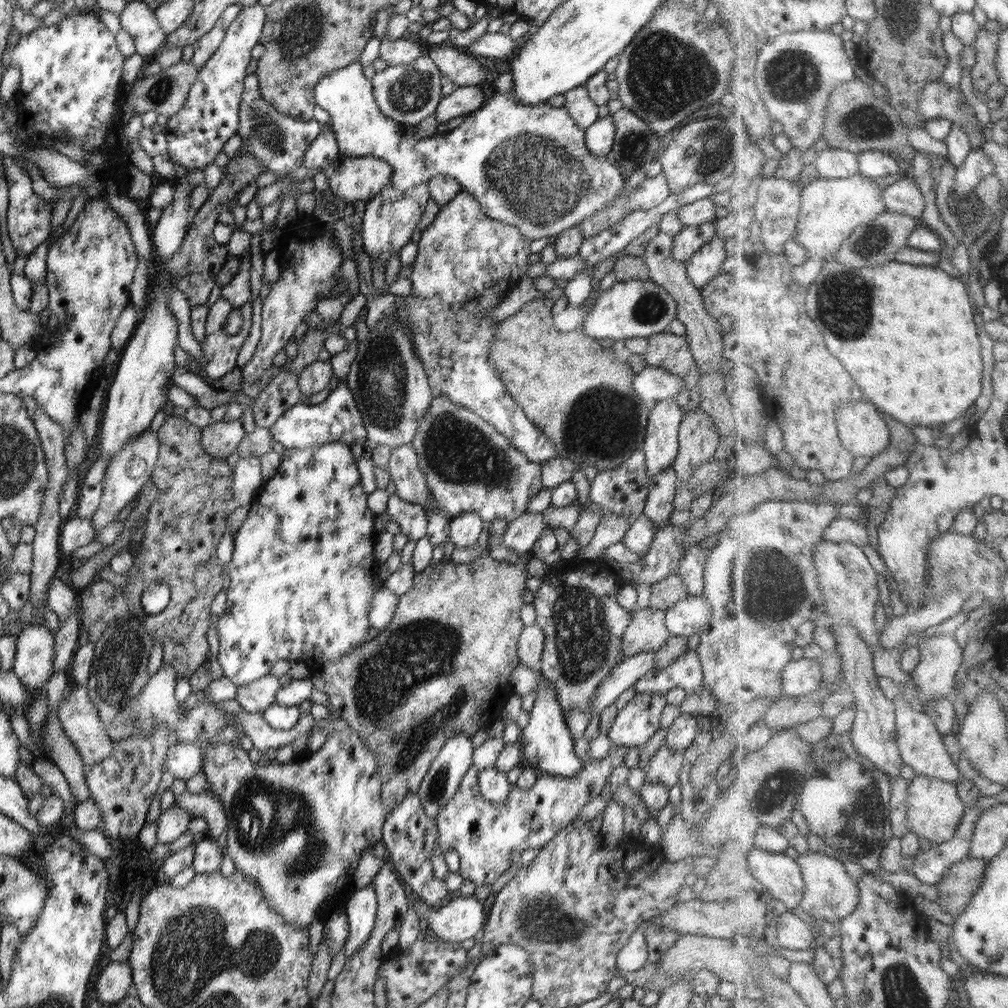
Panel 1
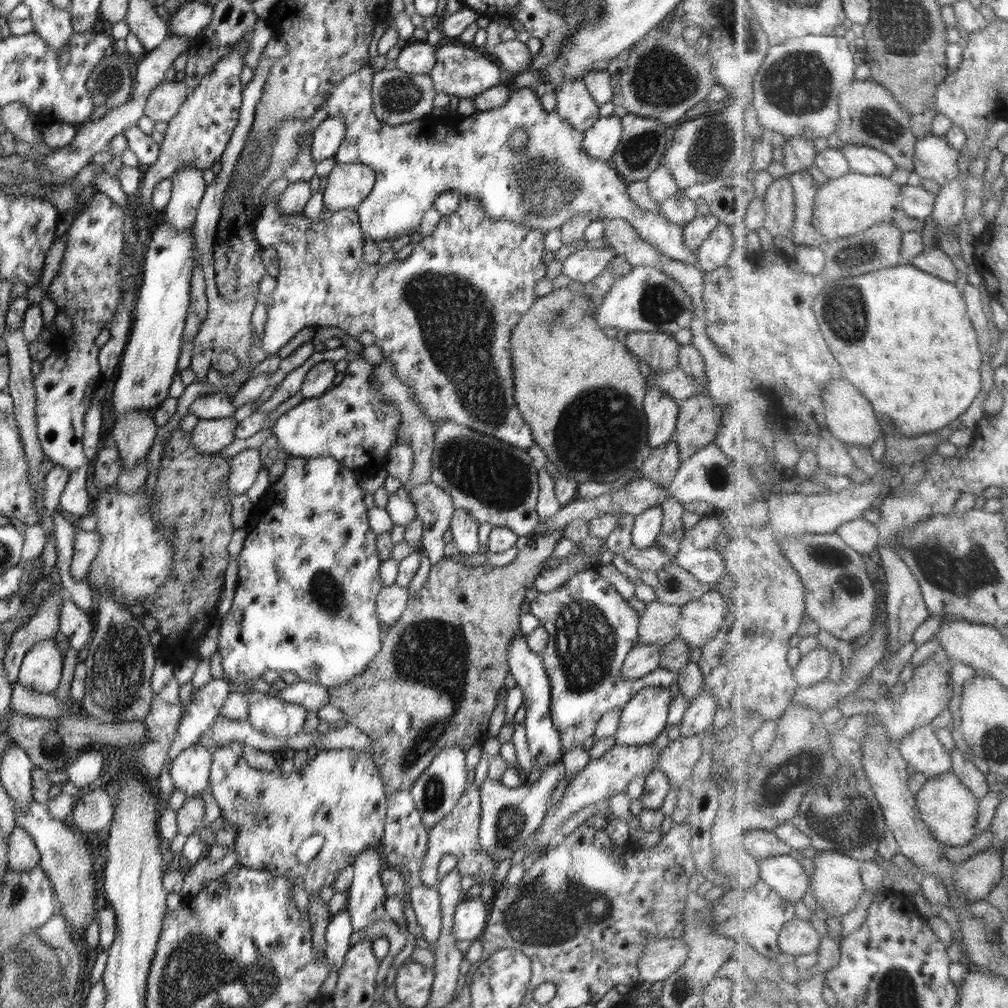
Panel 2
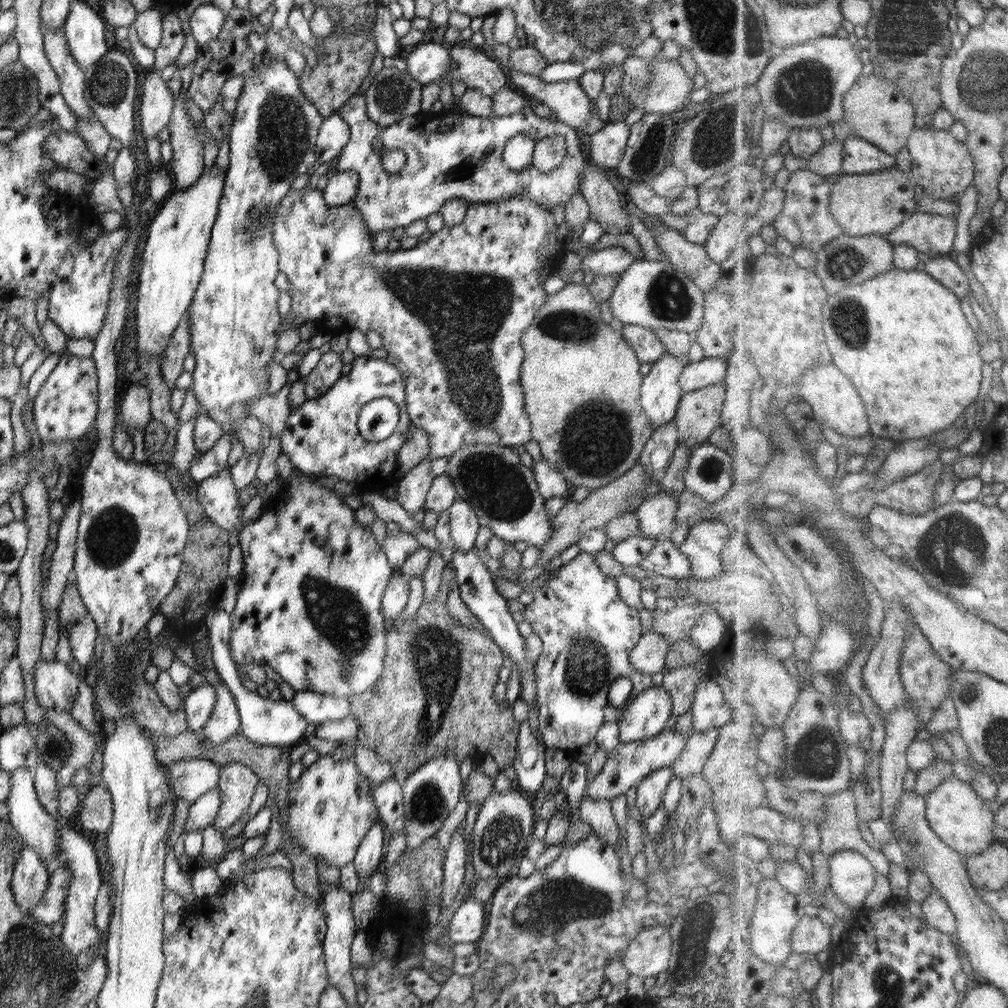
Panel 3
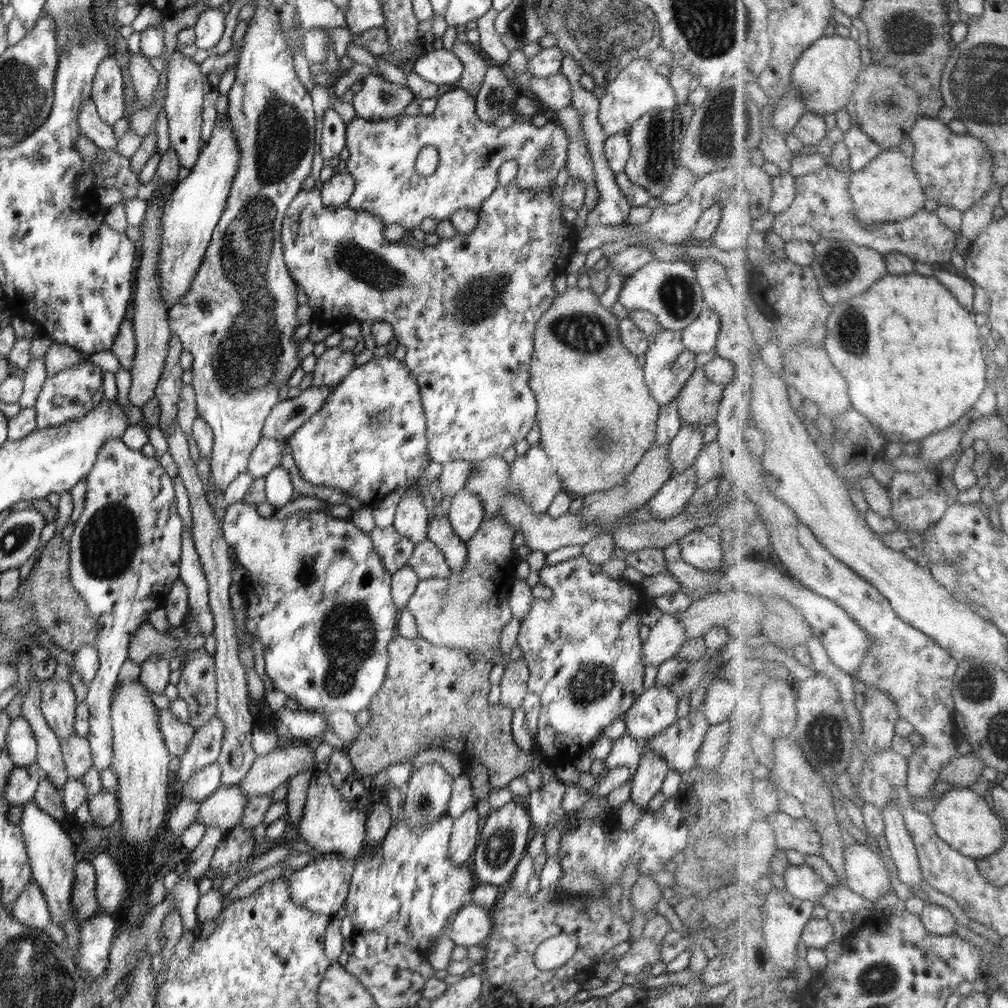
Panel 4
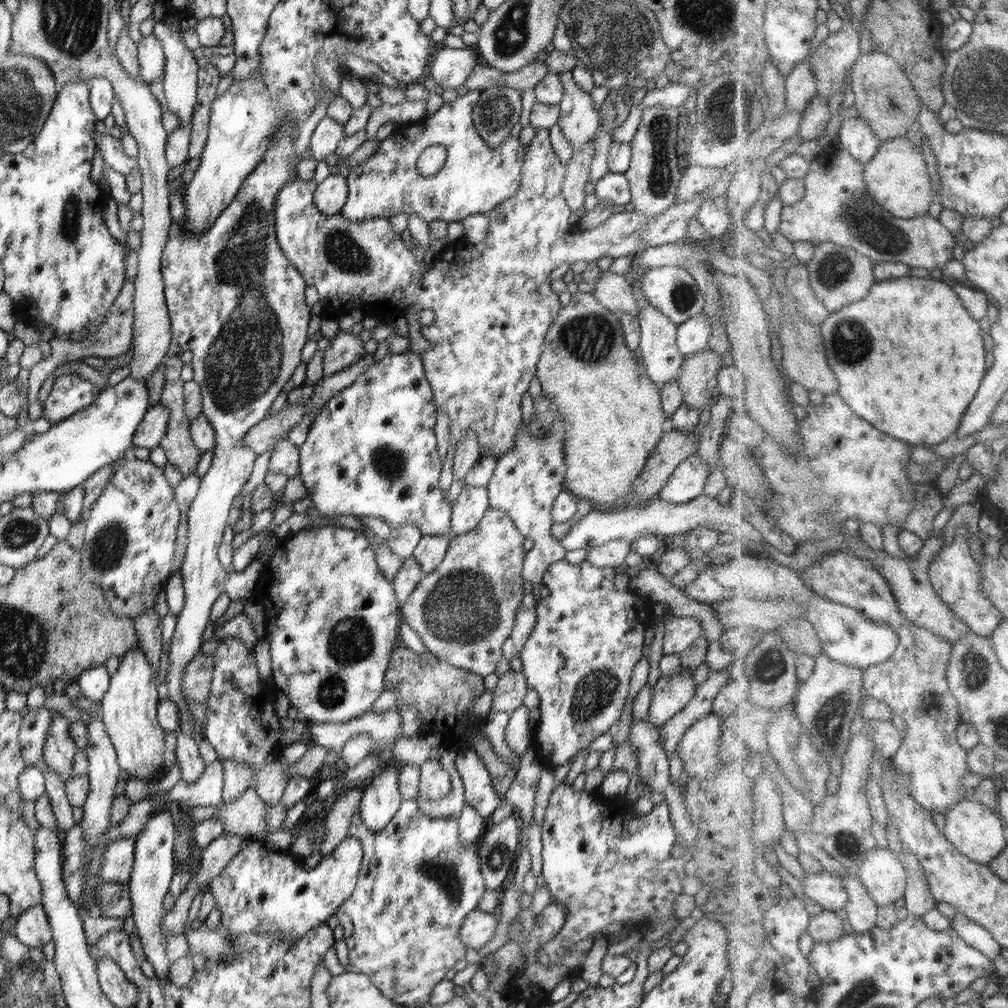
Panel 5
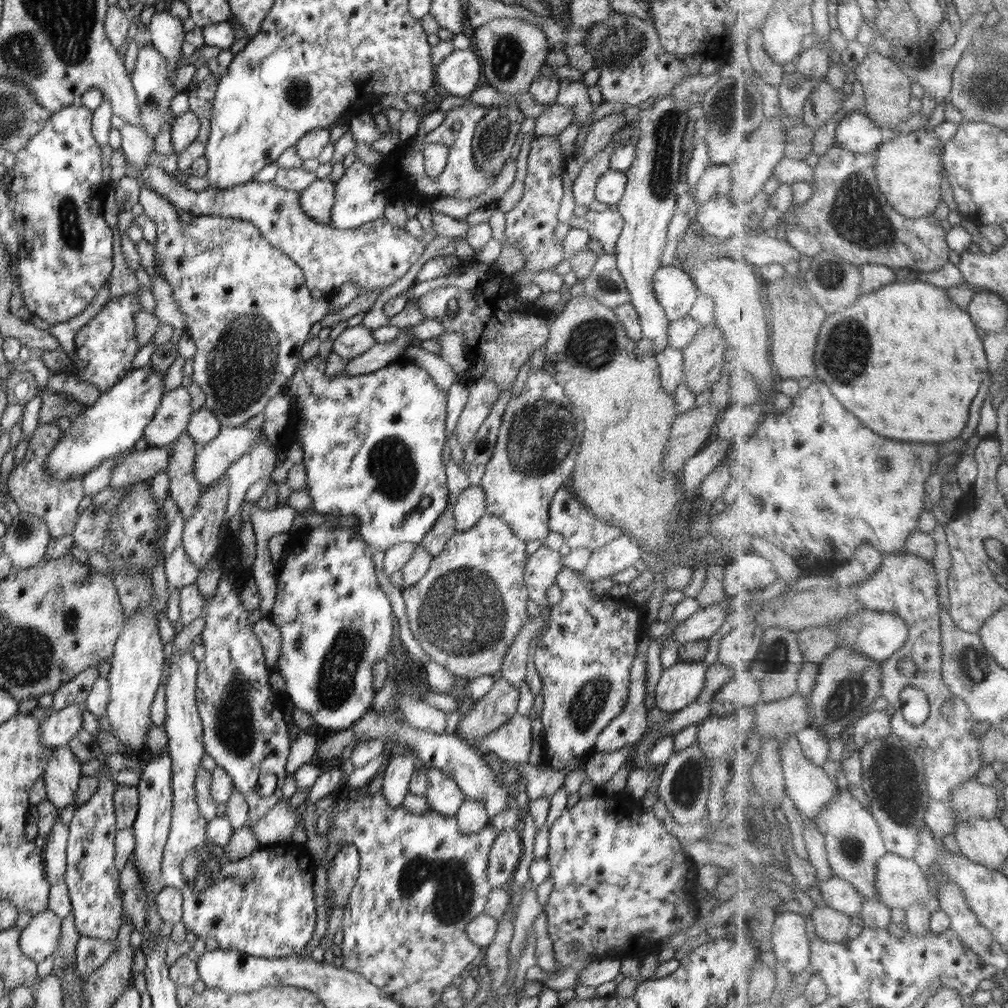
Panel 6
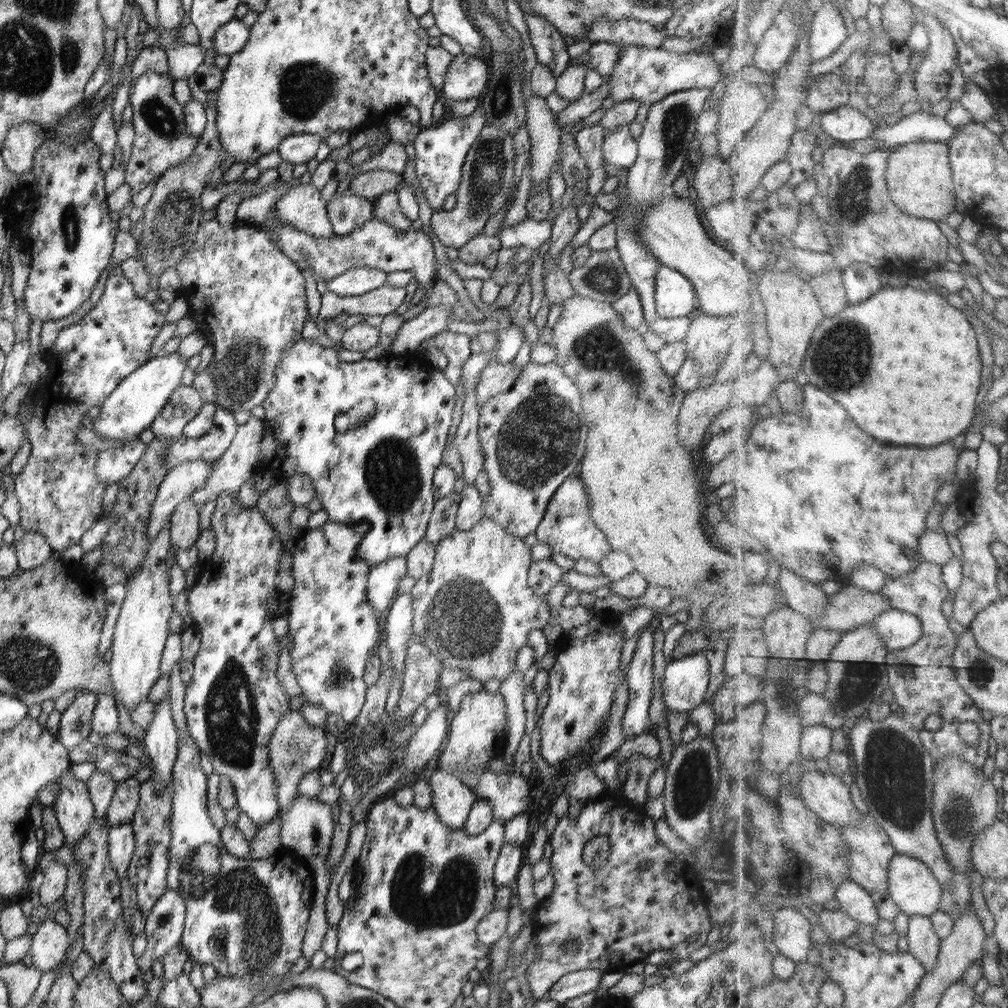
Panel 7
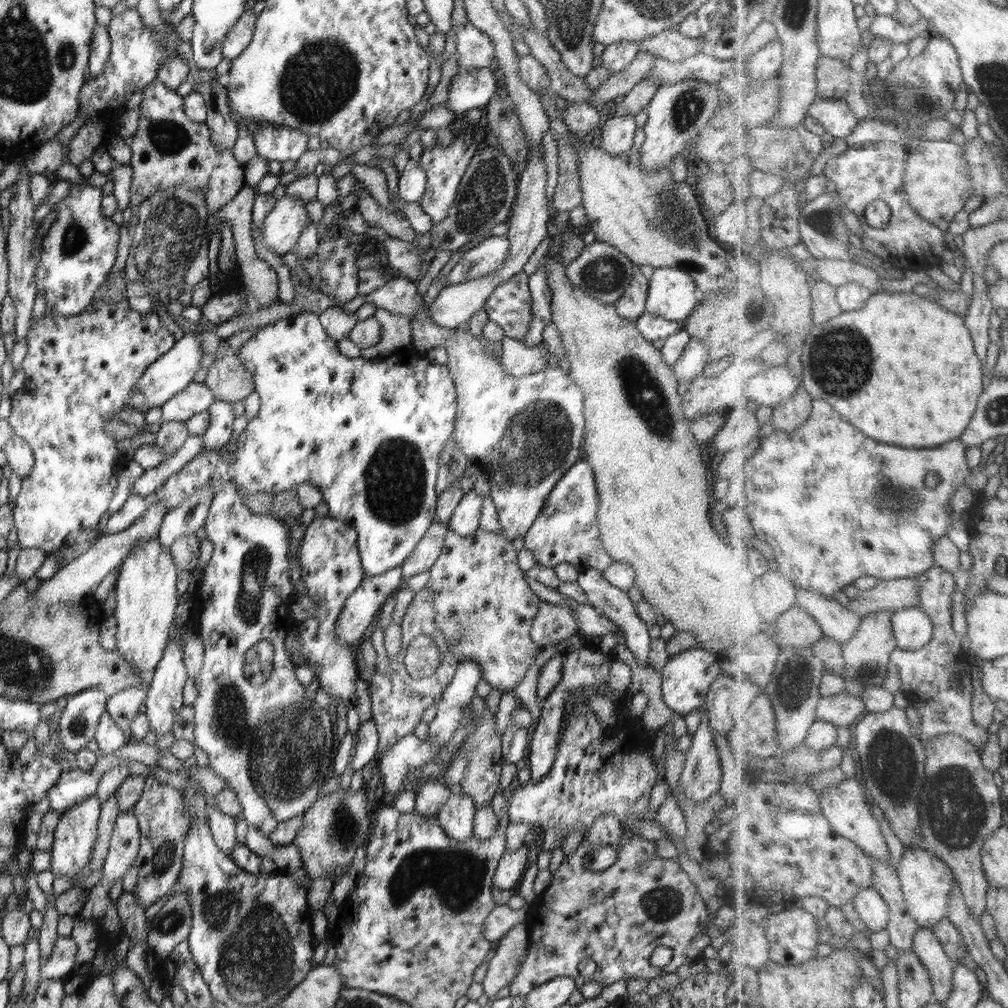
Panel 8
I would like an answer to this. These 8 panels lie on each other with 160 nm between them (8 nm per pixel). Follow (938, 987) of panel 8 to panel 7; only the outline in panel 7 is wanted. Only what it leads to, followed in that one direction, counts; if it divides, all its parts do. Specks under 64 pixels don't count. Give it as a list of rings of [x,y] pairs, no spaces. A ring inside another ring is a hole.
[[[916,914],[910,918],[910,929],[907,937],[911,952],[924,963],[928,973],[935,972],[939,966],[943,938],[940,938],[933,918]]]

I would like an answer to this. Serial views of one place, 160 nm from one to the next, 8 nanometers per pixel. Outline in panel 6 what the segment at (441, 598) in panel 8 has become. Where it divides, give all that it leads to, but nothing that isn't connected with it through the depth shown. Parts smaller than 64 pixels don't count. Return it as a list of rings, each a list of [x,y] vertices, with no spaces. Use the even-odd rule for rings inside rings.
[[[484,516],[470,530],[456,531],[448,539],[446,546],[437,554],[431,562],[428,572],[418,581],[414,586],[405,587],[403,592],[404,603],[406,604],[406,616],[408,623],[410,623],[410,630],[420,643],[420,646],[427,655],[434,660],[438,665],[444,666],[452,675],[464,678],[475,679],[481,676],[493,677],[498,671],[501,670],[504,657],[508,653],[508,649],[512,647],[516,635],[520,633],[520,629],[524,627],[526,619],[528,619],[528,612],[526,611],[526,603],[528,602],[529,595],[524,586],[524,566],[526,566],[526,542],[520,540],[510,526],[506,524],[501,518],[497,516]]]

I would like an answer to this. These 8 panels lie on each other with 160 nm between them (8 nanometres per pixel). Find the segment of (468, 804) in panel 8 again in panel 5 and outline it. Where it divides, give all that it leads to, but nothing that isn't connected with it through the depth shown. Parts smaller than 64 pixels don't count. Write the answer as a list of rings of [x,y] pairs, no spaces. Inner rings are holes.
[[[438,759],[426,761],[418,767],[421,770],[418,797],[434,800],[444,798],[451,791],[451,774]]]

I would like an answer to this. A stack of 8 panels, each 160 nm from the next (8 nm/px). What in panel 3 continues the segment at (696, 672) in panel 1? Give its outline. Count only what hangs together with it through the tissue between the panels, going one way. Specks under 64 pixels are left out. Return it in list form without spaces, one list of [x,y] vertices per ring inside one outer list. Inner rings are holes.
[[[580,552],[576,557],[570,560],[570,562],[567,562],[564,566],[561,566],[559,569],[551,571],[550,573],[551,577],[545,581],[544,586],[538,590],[533,590],[534,601],[529,606],[526,606],[526,610],[524,610],[524,621],[527,621],[532,625],[532,633],[538,635],[538,639],[542,641],[542,652],[536,661],[534,673],[536,673],[535,704],[537,704],[537,713],[539,714],[538,725],[540,725],[540,734],[542,734],[542,740],[544,741],[543,746],[545,749],[562,749],[567,752],[574,749],[579,750],[581,747],[590,744],[595,740],[600,726],[604,725],[605,722],[618,721],[623,715],[625,705],[614,707],[608,703],[607,694],[612,682],[622,677],[629,678],[630,681],[632,681],[633,687],[627,702],[636,698],[643,690],[654,685],[652,684],[652,676],[637,672],[632,667],[632,664],[630,664],[630,652],[636,647],[636,644],[643,636],[642,622],[640,622],[638,610],[625,604],[620,599],[620,596],[618,596],[618,586],[616,586],[617,582],[615,577],[606,576],[606,574],[599,569],[595,558],[586,552]]]

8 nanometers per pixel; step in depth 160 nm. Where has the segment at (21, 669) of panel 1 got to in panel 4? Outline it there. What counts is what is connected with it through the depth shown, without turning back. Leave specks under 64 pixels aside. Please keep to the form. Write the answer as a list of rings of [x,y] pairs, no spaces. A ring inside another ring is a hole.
[[[54,676],[49,680],[42,681],[41,692],[41,711],[43,712],[48,727],[52,729],[54,735],[58,735],[58,741],[64,743],[66,739],[70,739],[75,734],[75,708],[77,707],[76,699],[74,697],[74,691],[72,685],[68,683],[68,680],[52,681]]]

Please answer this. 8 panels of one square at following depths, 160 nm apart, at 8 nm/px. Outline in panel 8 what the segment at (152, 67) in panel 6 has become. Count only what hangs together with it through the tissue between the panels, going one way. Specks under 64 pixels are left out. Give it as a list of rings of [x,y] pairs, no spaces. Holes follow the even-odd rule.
[[[157,78],[150,84],[147,84],[140,91],[142,93],[142,102],[138,108],[140,119],[138,130],[132,136],[131,144],[131,162],[132,168],[132,186],[130,187],[131,207],[137,207],[142,202],[150,199],[152,195],[164,191],[170,187],[186,187],[188,191],[202,189],[202,197],[207,206],[208,214],[213,214],[226,206],[238,195],[238,192],[246,185],[244,167],[236,160],[231,150],[216,150],[216,146],[210,140],[210,129],[204,123],[192,122],[185,114],[183,97],[171,88],[160,82]]]

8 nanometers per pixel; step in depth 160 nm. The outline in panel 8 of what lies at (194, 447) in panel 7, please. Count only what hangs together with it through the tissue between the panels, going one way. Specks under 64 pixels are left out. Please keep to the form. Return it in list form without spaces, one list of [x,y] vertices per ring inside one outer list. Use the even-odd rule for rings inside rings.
[[[215,400],[207,411],[211,419],[203,434],[203,451],[219,449],[228,444],[232,436],[232,423],[236,417],[232,404],[222,400]]]

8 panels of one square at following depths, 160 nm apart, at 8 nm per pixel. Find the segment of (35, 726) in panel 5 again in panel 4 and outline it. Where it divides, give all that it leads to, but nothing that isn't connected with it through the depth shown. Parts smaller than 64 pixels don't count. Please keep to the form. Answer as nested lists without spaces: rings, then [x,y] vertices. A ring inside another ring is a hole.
[[[21,714],[12,720],[8,728],[6,744],[10,758],[14,760],[16,767],[36,764],[36,741],[32,738],[30,724],[28,724],[24,715]]]

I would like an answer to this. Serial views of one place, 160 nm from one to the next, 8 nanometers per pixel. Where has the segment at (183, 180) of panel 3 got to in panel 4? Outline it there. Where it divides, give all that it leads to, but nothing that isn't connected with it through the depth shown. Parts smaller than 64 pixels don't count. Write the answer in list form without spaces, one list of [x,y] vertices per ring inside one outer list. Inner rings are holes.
[[[176,49],[167,60],[167,75],[164,81],[166,94],[164,110],[168,122],[170,147],[178,154],[178,162],[182,168],[192,169],[196,164],[200,150],[206,143],[202,143],[202,110],[203,110],[203,74],[201,66],[193,57],[185,56]]]

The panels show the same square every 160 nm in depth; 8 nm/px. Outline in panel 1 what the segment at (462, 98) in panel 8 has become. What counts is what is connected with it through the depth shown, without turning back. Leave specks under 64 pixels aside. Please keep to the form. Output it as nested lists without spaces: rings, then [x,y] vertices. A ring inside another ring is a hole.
[[[382,39],[379,57],[390,66],[402,66],[416,62],[422,55],[427,54],[427,46],[423,42],[412,42],[409,39]]]

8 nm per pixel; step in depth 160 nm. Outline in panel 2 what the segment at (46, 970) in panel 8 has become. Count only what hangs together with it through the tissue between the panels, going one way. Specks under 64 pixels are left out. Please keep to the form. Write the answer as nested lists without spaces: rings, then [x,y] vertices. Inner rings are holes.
[[[16,826],[9,840],[8,864],[14,872],[30,871],[39,866],[40,851],[36,848],[30,833]]]

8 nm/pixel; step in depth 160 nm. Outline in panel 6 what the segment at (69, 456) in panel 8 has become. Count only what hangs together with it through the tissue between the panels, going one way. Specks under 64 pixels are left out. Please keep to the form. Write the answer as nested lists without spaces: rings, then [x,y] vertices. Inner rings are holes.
[[[127,293],[110,299],[89,323],[75,335],[75,352],[72,356],[75,372],[80,380],[94,384],[101,394],[110,390],[126,373],[132,369],[132,360],[139,351],[136,341],[136,313],[141,304],[136,294]],[[56,420],[39,425],[28,441],[24,458],[11,471],[7,482],[9,495],[21,512],[27,512],[31,516],[41,518],[46,523],[51,538],[68,536],[74,532],[80,515],[78,506],[85,496],[83,476],[73,476],[60,480],[53,477],[48,471],[43,471],[49,454],[54,450],[58,438],[63,433],[56,425]]]

